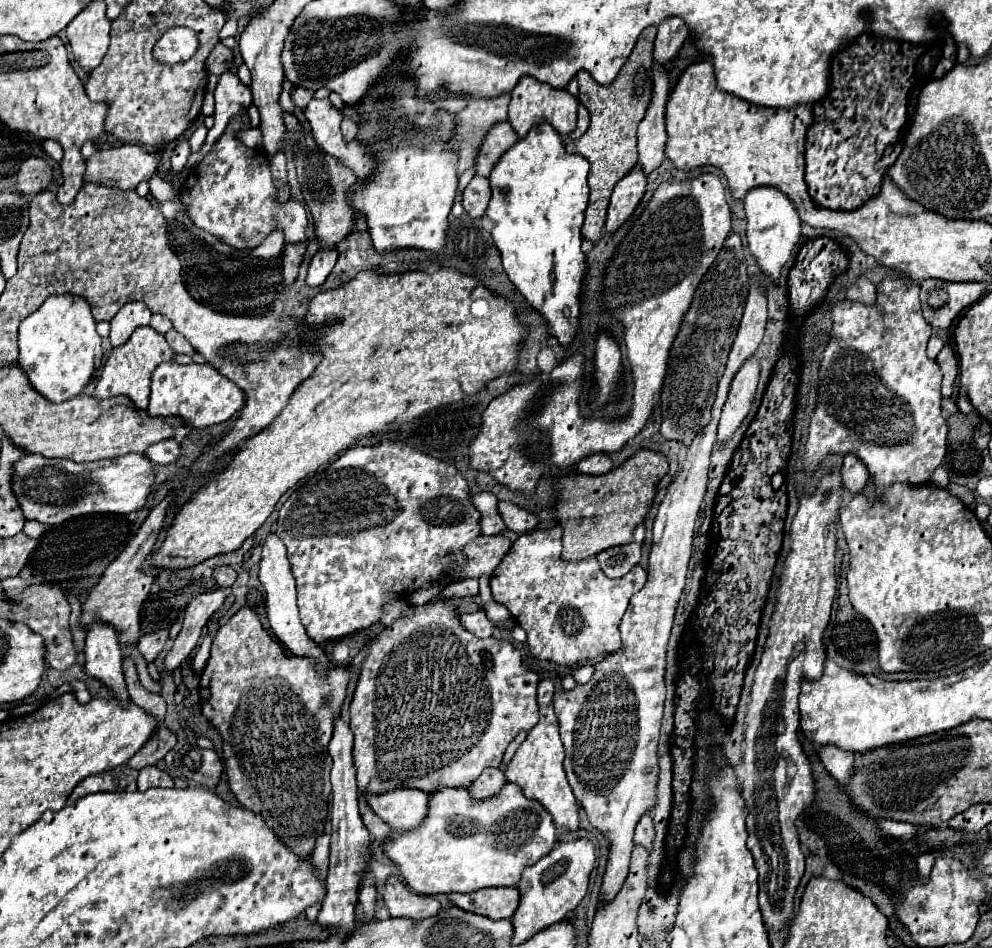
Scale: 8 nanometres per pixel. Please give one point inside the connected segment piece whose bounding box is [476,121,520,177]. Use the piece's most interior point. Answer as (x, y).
(498, 141)

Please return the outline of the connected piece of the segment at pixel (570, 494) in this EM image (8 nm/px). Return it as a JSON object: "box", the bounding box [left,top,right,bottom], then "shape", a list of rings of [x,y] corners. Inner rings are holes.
{"box":[554,451,668,561],"shape":[[[638,451],[632,459],[628,459],[624,465],[604,473],[604,475],[578,475],[578,473],[568,473],[558,479],[554,485],[556,491],[556,523],[564,529],[562,533],[562,559],[566,561],[578,561],[586,557],[598,555],[598,551],[628,543],[632,539],[632,531],[636,525],[644,521],[652,507],[652,499],[656,495],[656,483],[662,479],[668,471],[668,459],[662,457],[656,451]]]}

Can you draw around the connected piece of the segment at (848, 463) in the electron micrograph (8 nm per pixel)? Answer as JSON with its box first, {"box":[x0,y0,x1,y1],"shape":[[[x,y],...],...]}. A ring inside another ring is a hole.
{"box":[842,455,868,495],"shape":[[[846,455],[844,465],[842,465],[842,485],[850,493],[858,495],[866,487],[866,481],[868,481],[866,465],[862,465],[860,459],[854,459],[854,455]]]}

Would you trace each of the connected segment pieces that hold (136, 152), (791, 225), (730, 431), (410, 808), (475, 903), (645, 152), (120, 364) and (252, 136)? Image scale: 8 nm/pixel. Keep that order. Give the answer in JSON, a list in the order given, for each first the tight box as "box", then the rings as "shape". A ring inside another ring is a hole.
[{"box":[84,145,156,189],"shape":[[[120,145],[96,151],[88,157],[84,181],[118,189],[134,189],[140,181],[150,179],[156,169],[156,153],[150,153],[140,145]]]},{"box":[744,187,802,281],"shape":[[[758,187],[754,191],[748,191],[748,195],[744,197],[744,211],[748,217],[746,239],[750,253],[756,259],[762,275],[770,281],[778,281],[782,267],[790,259],[794,247],[800,243],[802,221],[798,217],[798,211],[794,209],[792,201],[774,187]]]},{"box":[718,357,760,447],"shape":[[[752,357],[740,367],[736,377],[732,379],[728,401],[722,409],[722,419],[718,425],[718,445],[720,447],[726,445],[734,437],[736,429],[742,425],[746,415],[750,413],[756,385],[758,385],[758,375],[760,375],[760,365],[756,357]]]},{"box":[364,789,428,831],"shape":[[[394,789],[382,795],[364,795],[368,805],[396,831],[414,829],[426,817],[428,793],[418,789]]]},{"box":[448,889,518,919],"shape":[[[480,889],[474,893],[450,893],[448,901],[464,911],[490,919],[510,919],[518,907],[518,889]]]},{"box":[638,65,668,175],"shape":[[[660,65],[654,69],[654,95],[646,111],[644,121],[638,127],[638,161],[644,175],[650,175],[664,161],[666,153],[666,99],[668,99],[668,77]]]},{"box":[94,327,174,409],"shape":[[[138,327],[138,331],[132,333],[132,337],[126,341],[126,345],[120,345],[110,351],[110,355],[104,363],[102,375],[96,383],[94,395],[98,399],[124,395],[130,401],[134,401],[134,405],[138,409],[146,409],[148,397],[150,397],[150,375],[162,361],[168,361],[172,357],[174,357],[174,353],[172,353],[170,345],[166,343],[164,335],[156,333],[152,327]]]},{"box":[238,127,262,149],"shape":[[[256,127],[256,129],[242,129],[242,131],[238,131],[238,139],[246,145],[246,147],[254,147],[254,149],[258,149],[260,145],[262,145],[262,131],[260,131],[260,127]]]}]

